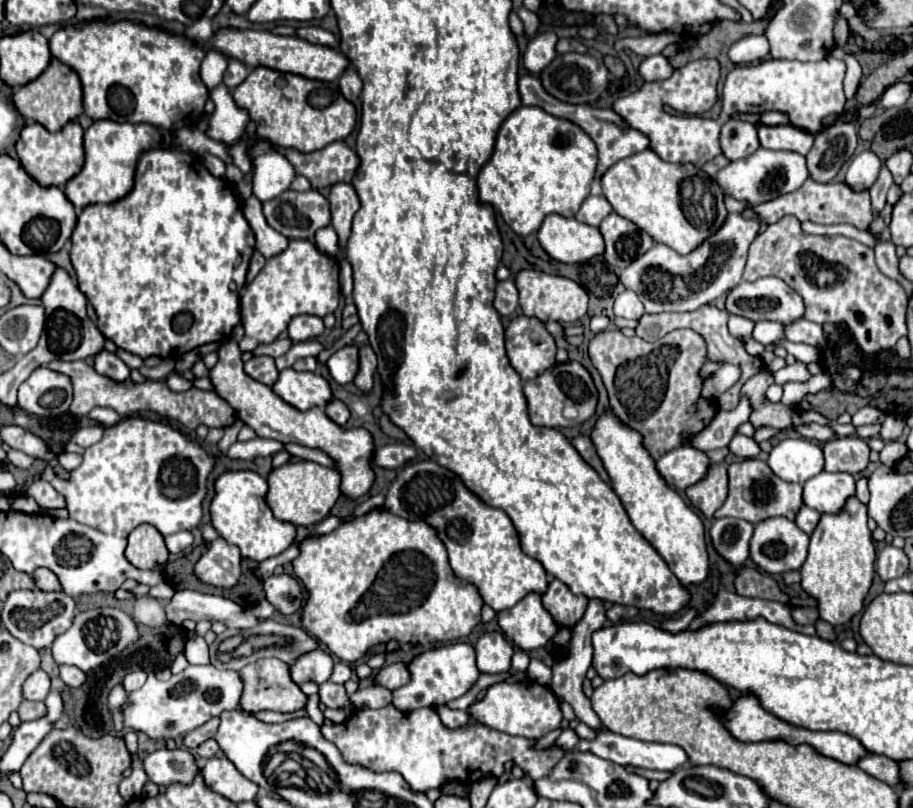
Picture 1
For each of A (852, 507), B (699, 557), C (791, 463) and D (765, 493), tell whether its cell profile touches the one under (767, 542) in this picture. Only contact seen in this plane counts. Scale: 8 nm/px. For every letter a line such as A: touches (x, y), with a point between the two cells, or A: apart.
A: touches (807, 552)
B: apart
C: apart
D: touches (774, 517)

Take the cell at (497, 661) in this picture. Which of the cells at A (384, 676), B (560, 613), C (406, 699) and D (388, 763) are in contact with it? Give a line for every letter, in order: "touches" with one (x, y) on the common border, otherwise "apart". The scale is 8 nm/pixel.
A: apart
B: apart
C: touches (476, 661)
D: apart

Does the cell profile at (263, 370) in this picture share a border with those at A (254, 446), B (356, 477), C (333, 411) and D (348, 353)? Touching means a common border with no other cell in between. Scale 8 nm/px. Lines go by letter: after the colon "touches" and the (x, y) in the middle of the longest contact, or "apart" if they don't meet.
A: apart
B: touches (253, 378)
C: apart
D: apart

